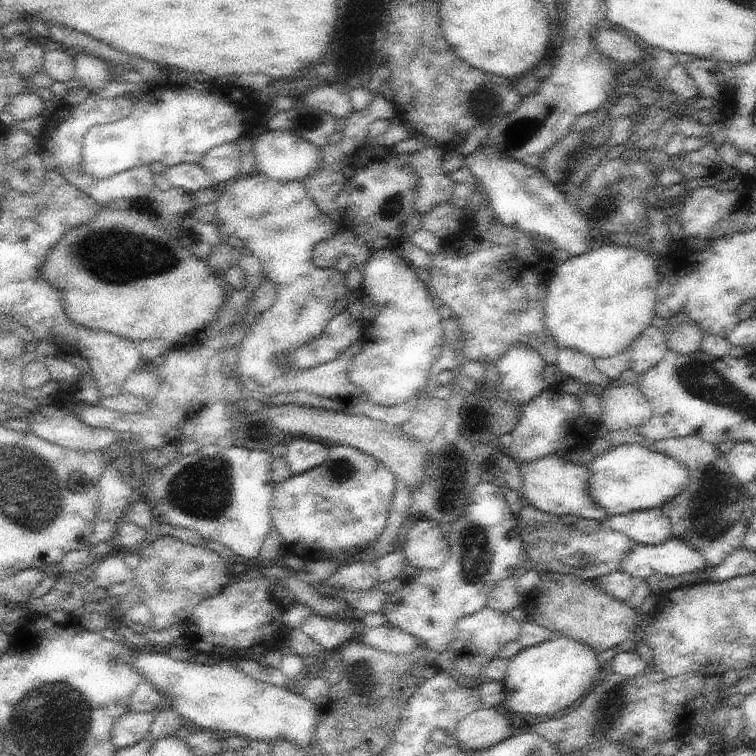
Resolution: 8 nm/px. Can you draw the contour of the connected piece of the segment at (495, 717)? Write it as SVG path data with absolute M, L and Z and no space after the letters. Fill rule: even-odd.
M483 708L467 714L459 720L459 726L455 728L455 736L459 740L459 746L467 752L483 752L489 750L519 730L511 730L509 718L497 712L495 708Z

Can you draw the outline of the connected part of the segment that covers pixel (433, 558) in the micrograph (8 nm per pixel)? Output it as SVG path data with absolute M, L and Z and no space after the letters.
M429 518L417 520L407 534L403 552L409 564L419 570L441 570L449 558L445 530Z

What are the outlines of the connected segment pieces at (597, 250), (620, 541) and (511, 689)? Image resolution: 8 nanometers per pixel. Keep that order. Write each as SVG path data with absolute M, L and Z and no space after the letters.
M605 242L563 264L555 264L545 298L545 326L555 344L595 358L613 358L627 350L651 324L659 288L651 250Z
M523 502L523 508L515 518L521 530L523 550L527 558L531 558L531 562L539 564L539 576L545 572L555 572L565 576L577 576L581 580L597 580L601 576L621 570L621 562L635 546L633 538L623 532L615 532L607 522L603 522L601 530L595 534L579 534L575 526L563 524L563 518L545 514L529 502Z
M553 634L547 642L523 648L509 660L509 668L503 678L505 704L509 704L509 710L519 714L553 718L557 710L565 710L591 690L597 672L599 662L593 648L579 640Z

